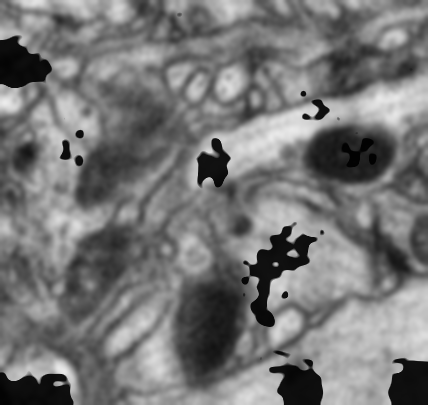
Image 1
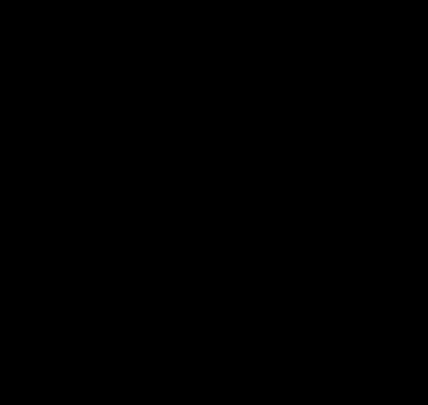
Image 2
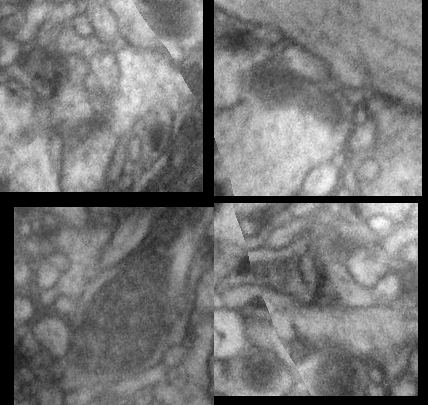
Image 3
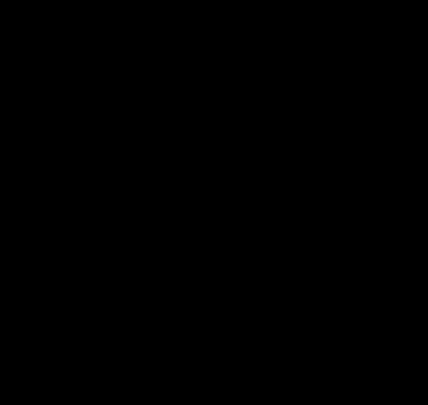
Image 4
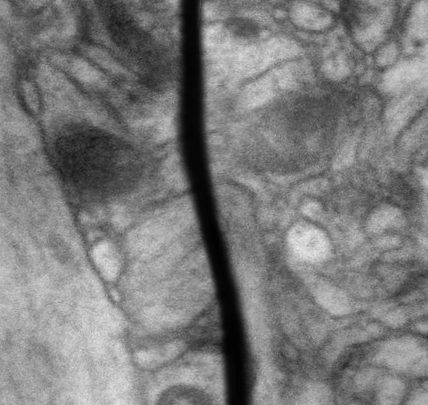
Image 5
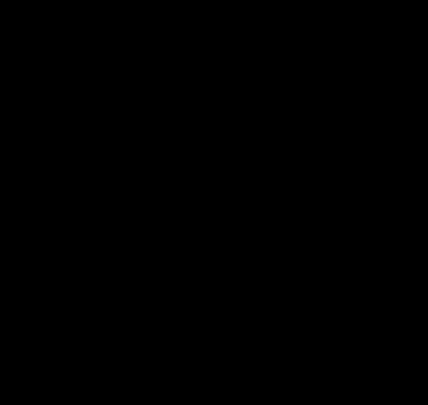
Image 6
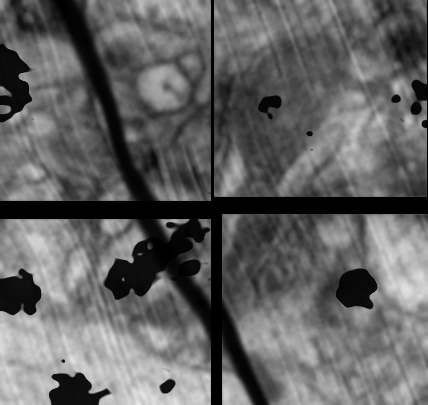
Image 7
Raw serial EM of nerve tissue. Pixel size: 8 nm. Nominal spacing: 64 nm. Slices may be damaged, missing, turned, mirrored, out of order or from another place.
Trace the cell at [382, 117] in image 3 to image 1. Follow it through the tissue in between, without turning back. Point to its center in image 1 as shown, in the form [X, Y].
[421, 237]

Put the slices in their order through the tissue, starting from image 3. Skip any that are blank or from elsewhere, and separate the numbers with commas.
3, 7, 5, 1

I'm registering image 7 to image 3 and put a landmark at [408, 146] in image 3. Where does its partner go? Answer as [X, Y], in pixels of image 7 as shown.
[32, 268]

